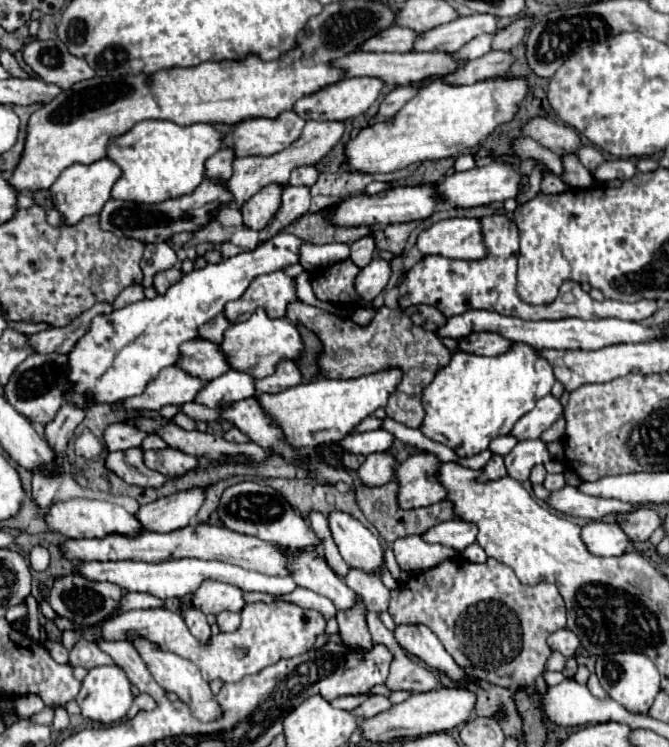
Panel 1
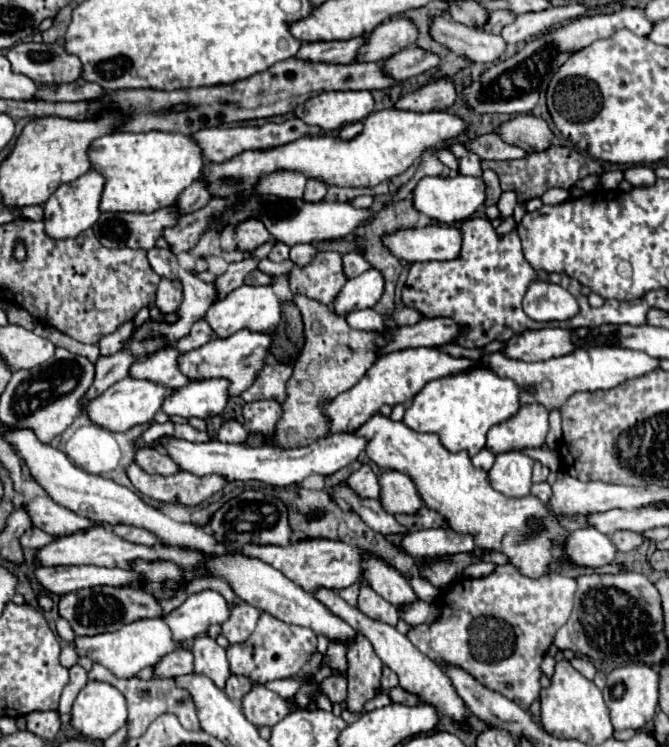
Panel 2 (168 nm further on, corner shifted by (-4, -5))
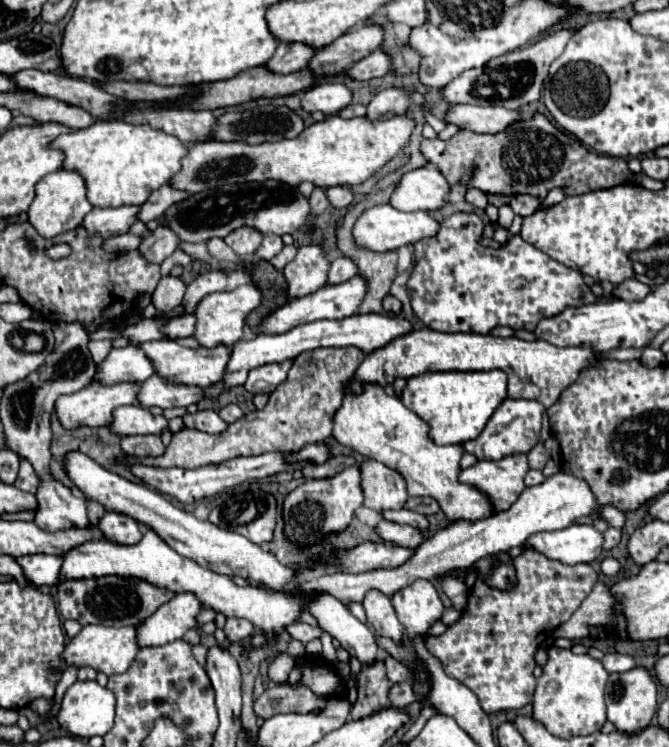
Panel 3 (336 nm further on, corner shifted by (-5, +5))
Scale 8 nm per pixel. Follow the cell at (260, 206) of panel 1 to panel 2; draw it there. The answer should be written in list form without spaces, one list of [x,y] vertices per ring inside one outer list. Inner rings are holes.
[[[245,220],[243,224],[239,224],[235,228],[235,242],[237,242],[237,250],[243,252],[255,252],[261,244],[271,242],[271,234],[267,232],[267,228],[259,222],[259,220]]]

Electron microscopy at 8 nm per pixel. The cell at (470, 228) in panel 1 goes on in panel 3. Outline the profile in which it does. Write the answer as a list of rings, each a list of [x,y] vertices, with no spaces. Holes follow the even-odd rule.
[[[382,204],[382,206],[374,206],[370,210],[366,210],[358,222],[354,224],[354,238],[356,244],[362,248],[370,248],[374,252],[388,252],[388,250],[396,250],[400,246],[412,246],[424,238],[432,238],[440,232],[440,222],[436,222],[428,212],[400,212],[396,208],[392,208],[390,204]]]

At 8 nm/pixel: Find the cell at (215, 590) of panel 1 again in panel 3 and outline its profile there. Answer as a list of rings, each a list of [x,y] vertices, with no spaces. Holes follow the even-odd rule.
[[[190,592],[176,594],[170,602],[160,606],[152,618],[140,624],[140,646],[164,646],[180,640],[186,630],[198,626],[198,616],[204,604]]]

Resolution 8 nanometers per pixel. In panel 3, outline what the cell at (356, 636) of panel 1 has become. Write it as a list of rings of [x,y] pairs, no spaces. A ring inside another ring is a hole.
[[[376,660],[372,664],[364,664],[358,672],[358,700],[352,706],[350,716],[364,718],[372,714],[372,710],[380,710],[380,706],[388,706],[388,690],[390,682],[386,678],[384,662]]]

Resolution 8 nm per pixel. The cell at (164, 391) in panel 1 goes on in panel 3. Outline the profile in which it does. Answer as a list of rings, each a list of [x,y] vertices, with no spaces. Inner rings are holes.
[[[96,380],[96,382],[92,382],[92,386],[88,386],[88,390],[78,390],[76,394],[68,394],[68,396],[60,398],[60,402],[56,402],[56,414],[64,428],[106,426],[112,422],[112,412],[116,408],[138,404],[138,392],[140,392],[138,382],[120,382],[120,384],[106,386],[100,380]]]

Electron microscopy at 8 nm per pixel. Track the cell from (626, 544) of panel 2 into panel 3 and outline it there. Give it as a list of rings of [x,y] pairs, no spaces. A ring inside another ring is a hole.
[[[608,528],[604,532],[604,550],[614,548],[620,542],[620,538],[622,538],[622,530],[620,528]]]

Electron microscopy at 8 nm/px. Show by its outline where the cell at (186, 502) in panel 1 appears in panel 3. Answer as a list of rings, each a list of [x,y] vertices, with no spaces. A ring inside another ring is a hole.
[[[106,512],[104,518],[100,520],[100,530],[108,534],[108,540],[120,542],[120,544],[136,544],[142,540],[142,530],[140,524],[126,514],[116,514],[116,512]]]

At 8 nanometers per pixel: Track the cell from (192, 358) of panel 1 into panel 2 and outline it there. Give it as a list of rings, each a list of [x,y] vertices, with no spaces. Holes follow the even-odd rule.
[[[165,348],[151,354],[143,362],[133,362],[129,368],[129,376],[139,380],[155,380],[155,384],[167,384],[167,388],[179,388],[189,384],[189,380],[177,368],[179,350]]]

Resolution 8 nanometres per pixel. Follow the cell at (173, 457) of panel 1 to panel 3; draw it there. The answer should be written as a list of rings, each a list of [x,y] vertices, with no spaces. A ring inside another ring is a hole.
[[[148,434],[148,436],[126,436],[126,438],[122,438],[122,450],[128,456],[146,458],[146,456],[162,456],[166,448],[164,448],[160,438]]]

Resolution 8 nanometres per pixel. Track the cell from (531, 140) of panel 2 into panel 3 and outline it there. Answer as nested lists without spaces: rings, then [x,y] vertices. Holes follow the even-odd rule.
[[[456,104],[450,108],[446,116],[446,122],[480,134],[504,132],[512,122],[520,120],[524,120],[520,110],[508,110],[502,106],[472,106],[472,104]]]

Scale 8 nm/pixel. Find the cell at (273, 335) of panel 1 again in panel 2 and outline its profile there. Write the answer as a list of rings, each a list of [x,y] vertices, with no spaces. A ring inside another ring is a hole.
[[[239,330],[229,338],[215,338],[209,340],[203,348],[195,348],[195,352],[185,352],[183,360],[179,360],[179,368],[191,376],[191,380],[209,380],[209,378],[225,378],[231,384],[231,396],[241,396],[261,372],[267,356],[271,336],[263,332]]]

